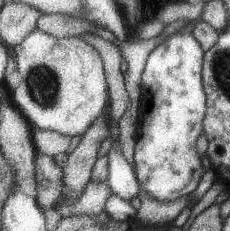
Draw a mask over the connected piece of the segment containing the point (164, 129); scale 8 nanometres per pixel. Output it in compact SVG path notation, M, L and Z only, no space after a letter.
M191 32L173 34L151 51L140 78L141 127L134 148L134 171L141 190L161 202L187 197L203 176L197 138L203 134L203 120L208 110L203 76L204 52L204 46Z

